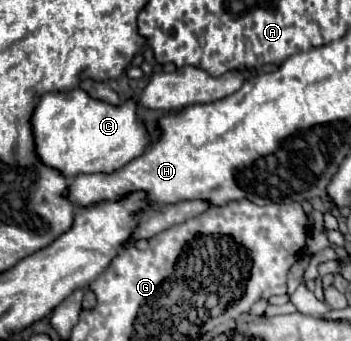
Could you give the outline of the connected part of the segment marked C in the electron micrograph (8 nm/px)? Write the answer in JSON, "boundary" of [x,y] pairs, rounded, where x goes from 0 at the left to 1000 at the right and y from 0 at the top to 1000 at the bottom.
{"boundary":[[[234,258],[125,276],[97,323],[91,375],[114,469],[182,504],[194,528],[222,510],[325,504],[393,463],[427,422],[422,381],[393,340],[387,293],[325,311],[296,293],[268,293]]]}

